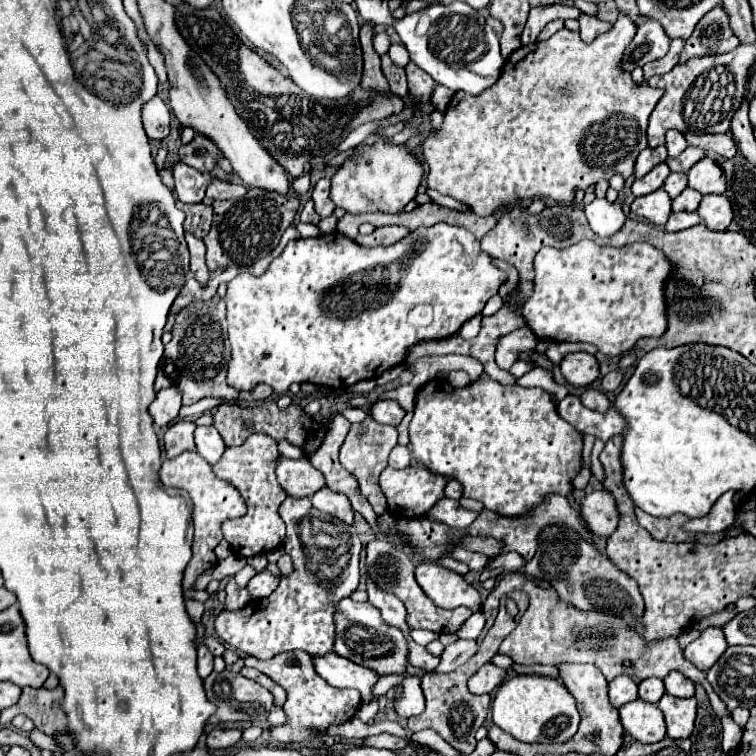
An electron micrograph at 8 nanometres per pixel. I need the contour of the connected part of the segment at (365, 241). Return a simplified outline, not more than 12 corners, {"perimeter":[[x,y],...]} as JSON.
{"perimeter":[[400,225],[378,227],[370,235],[358,235],[362,247],[386,247],[410,231]]}

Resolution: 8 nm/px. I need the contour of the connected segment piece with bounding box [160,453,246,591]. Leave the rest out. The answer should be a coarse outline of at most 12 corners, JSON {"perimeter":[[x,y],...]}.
{"perimeter":[[198,453],[166,459],[160,481],[194,503],[194,557],[184,589],[218,563],[222,523],[246,513],[242,495]]}

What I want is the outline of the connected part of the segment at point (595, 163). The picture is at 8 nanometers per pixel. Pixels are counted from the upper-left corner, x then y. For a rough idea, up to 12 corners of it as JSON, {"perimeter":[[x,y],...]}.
{"perimeter":[[620,13],[516,49],[422,143],[486,217],[568,205],[648,147]]}

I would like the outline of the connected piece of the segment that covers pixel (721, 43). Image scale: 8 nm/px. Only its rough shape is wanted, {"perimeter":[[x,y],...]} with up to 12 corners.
{"perimeter":[[718,5],[696,25],[680,63],[722,55],[740,41]]}

